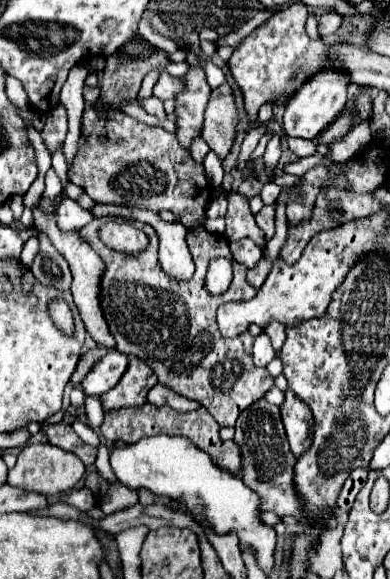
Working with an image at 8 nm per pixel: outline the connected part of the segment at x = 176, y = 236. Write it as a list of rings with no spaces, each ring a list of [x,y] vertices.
[[[95,205],[93,215],[97,217],[123,217],[129,221],[143,221],[155,227],[159,235],[159,263],[161,269],[177,281],[189,281],[193,277],[195,265],[185,241],[185,225],[181,223],[167,223],[155,211],[147,209],[133,209],[133,207],[119,207],[119,205]]]

